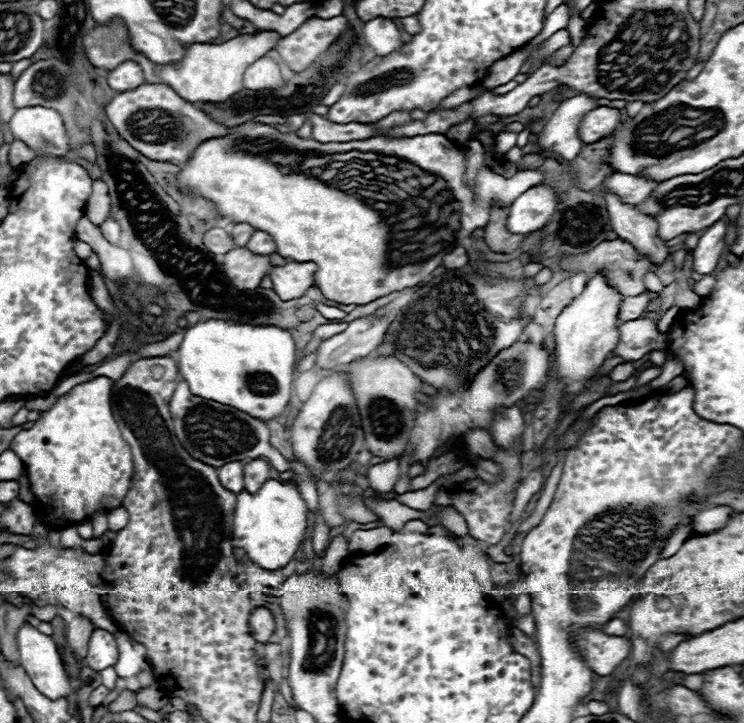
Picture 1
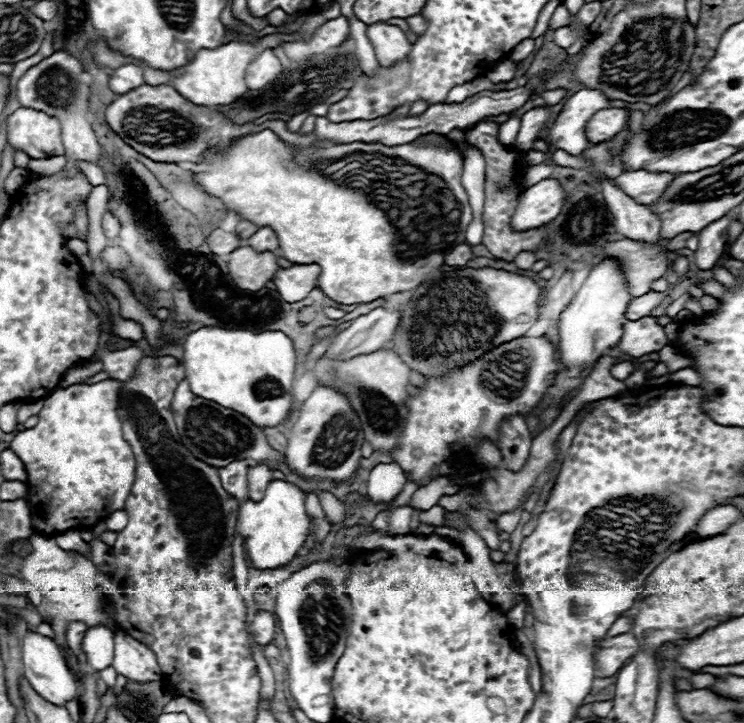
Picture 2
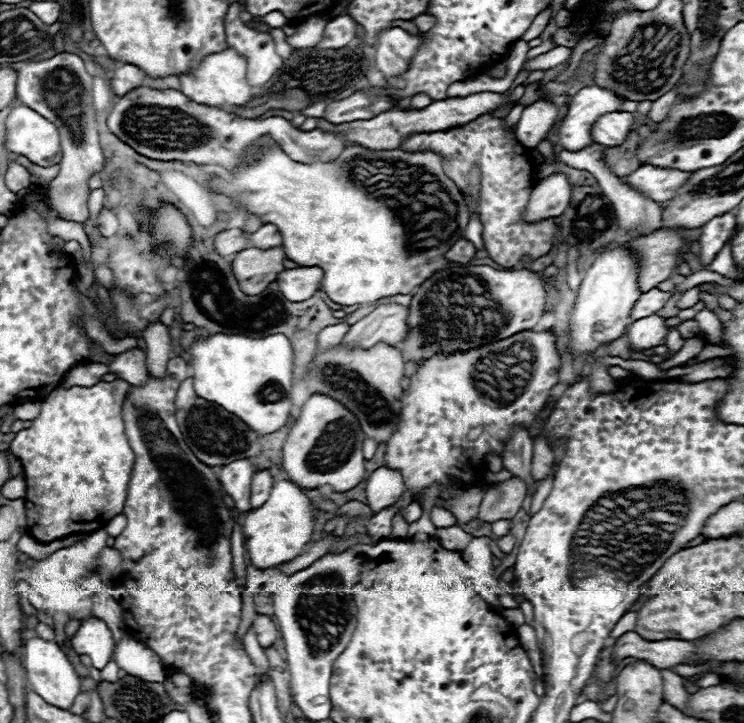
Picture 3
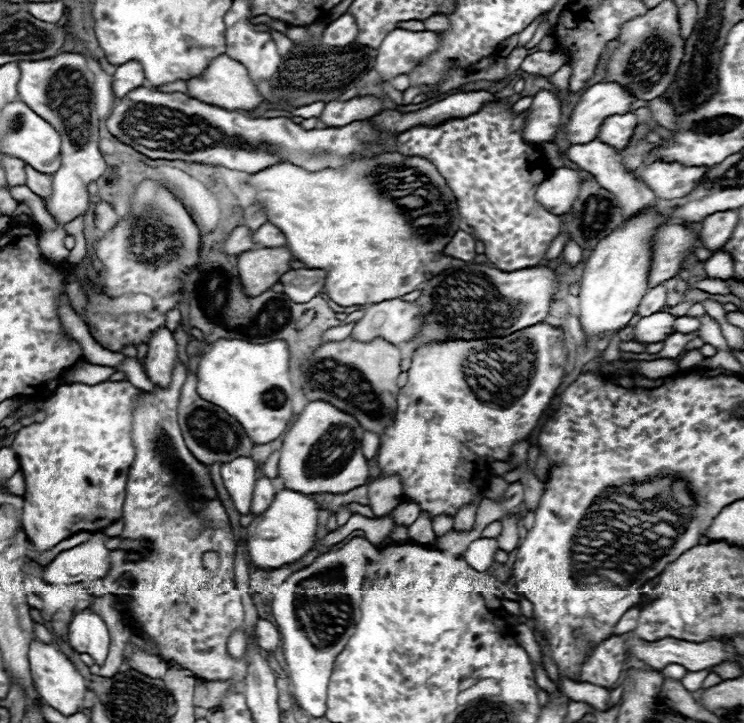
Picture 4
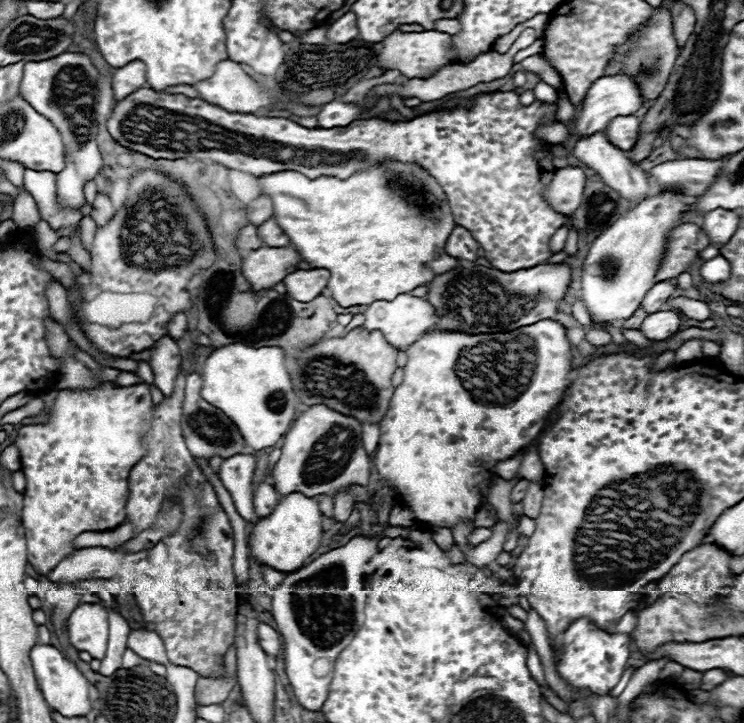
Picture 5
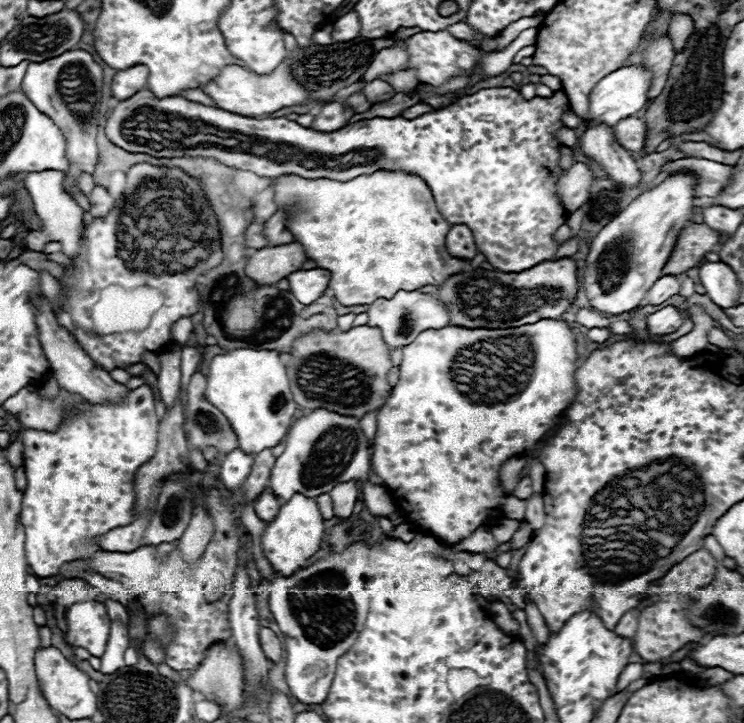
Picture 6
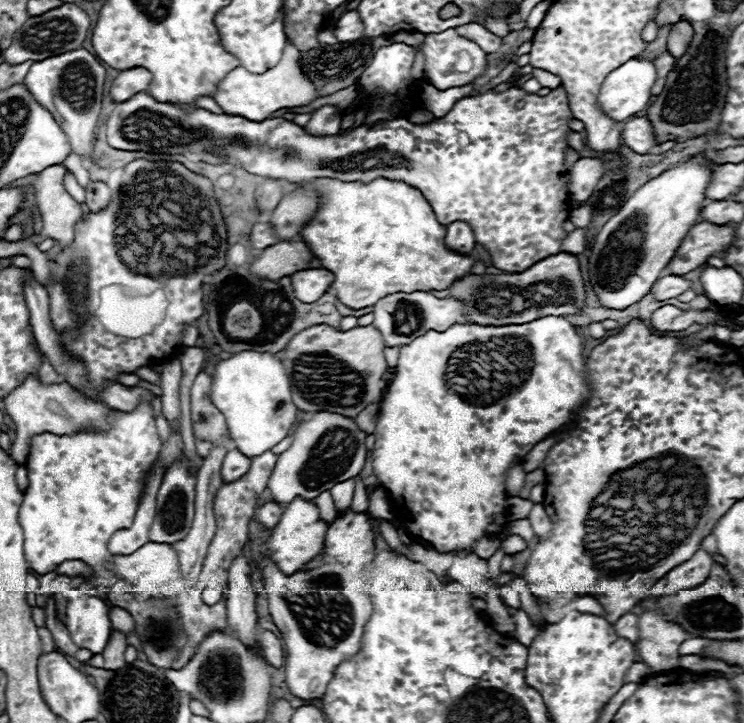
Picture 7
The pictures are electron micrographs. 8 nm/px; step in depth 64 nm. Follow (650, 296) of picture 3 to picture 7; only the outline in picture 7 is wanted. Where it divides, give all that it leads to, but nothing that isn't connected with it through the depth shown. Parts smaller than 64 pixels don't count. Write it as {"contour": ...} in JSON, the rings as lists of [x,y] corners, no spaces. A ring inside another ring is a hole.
{"contour":[[[664,276],[658,278],[656,284],[652,286],[652,296],[656,300],[668,300],[668,298],[678,298],[686,288],[692,288],[690,280],[684,280],[682,276]]]}

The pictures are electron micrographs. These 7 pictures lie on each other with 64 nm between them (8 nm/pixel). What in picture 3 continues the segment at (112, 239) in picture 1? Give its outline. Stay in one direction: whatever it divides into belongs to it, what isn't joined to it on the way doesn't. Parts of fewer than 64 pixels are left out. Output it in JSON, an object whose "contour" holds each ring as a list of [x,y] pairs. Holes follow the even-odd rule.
{"contour":[[[102,210],[98,216],[98,230],[102,232],[102,236],[114,236],[118,232],[118,218],[112,210]]]}

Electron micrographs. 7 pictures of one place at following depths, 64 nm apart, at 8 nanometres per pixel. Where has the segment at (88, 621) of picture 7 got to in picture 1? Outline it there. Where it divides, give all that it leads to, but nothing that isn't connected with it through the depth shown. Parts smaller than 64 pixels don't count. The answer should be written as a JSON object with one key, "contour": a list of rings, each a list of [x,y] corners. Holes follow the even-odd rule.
{"contour":[[[96,628],[90,636],[88,642],[88,654],[86,654],[86,664],[92,670],[104,670],[108,666],[114,666],[118,662],[118,642],[112,632]]]}

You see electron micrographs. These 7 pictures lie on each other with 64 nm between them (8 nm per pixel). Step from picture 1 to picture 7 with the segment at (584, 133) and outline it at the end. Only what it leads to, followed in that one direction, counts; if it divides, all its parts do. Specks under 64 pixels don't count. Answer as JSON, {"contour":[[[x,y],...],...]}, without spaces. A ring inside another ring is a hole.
{"contour":[[[630,118],[622,126],[622,140],[624,144],[638,152],[638,154],[650,154],[650,150],[656,146],[652,126],[646,118]]]}

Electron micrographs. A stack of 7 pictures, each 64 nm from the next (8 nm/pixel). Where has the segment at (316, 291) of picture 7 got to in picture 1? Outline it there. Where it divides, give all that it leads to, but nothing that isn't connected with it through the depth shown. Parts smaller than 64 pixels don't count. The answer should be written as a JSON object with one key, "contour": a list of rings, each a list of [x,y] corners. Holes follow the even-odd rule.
{"contour":[[[288,262],[284,266],[274,266],[270,272],[274,292],[282,300],[294,300],[304,296],[304,292],[314,286],[316,264],[312,262]]]}

